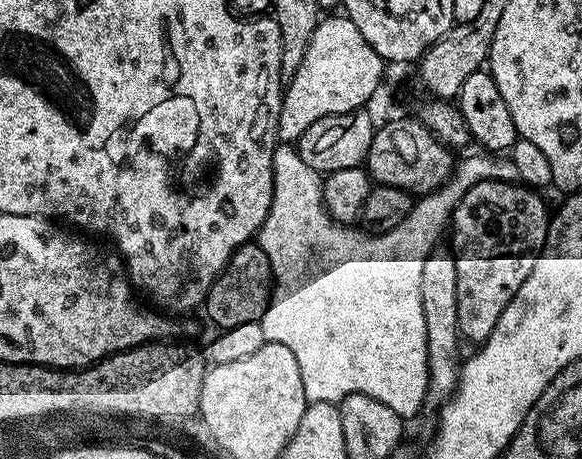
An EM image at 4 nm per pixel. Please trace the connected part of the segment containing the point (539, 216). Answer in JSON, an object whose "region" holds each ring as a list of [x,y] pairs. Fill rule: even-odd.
{"region":[[[485,181],[476,183],[460,199],[450,218],[448,226],[449,248],[454,254],[456,263],[456,315],[458,331],[463,338],[473,343],[481,343],[492,335],[496,319],[504,315],[504,307],[512,303],[516,291],[520,291],[524,279],[532,272],[539,253],[543,252],[546,243],[546,232],[550,230],[551,210],[546,210],[546,201],[541,192],[535,191],[521,183],[512,181]]]}

